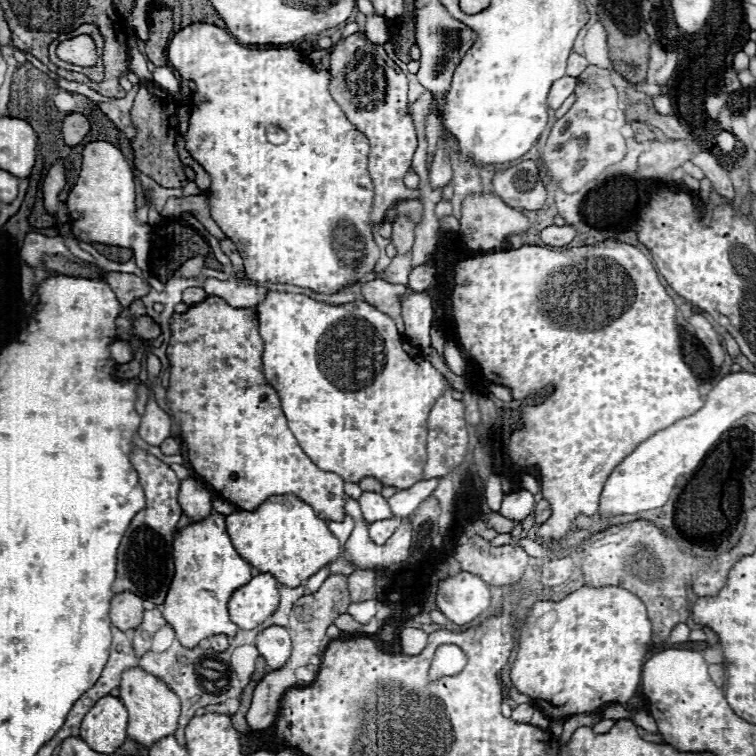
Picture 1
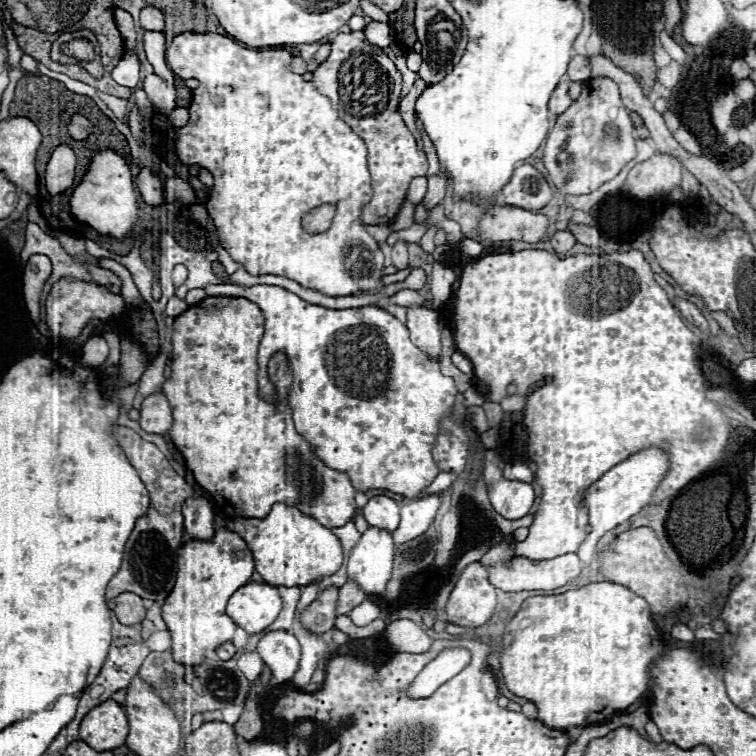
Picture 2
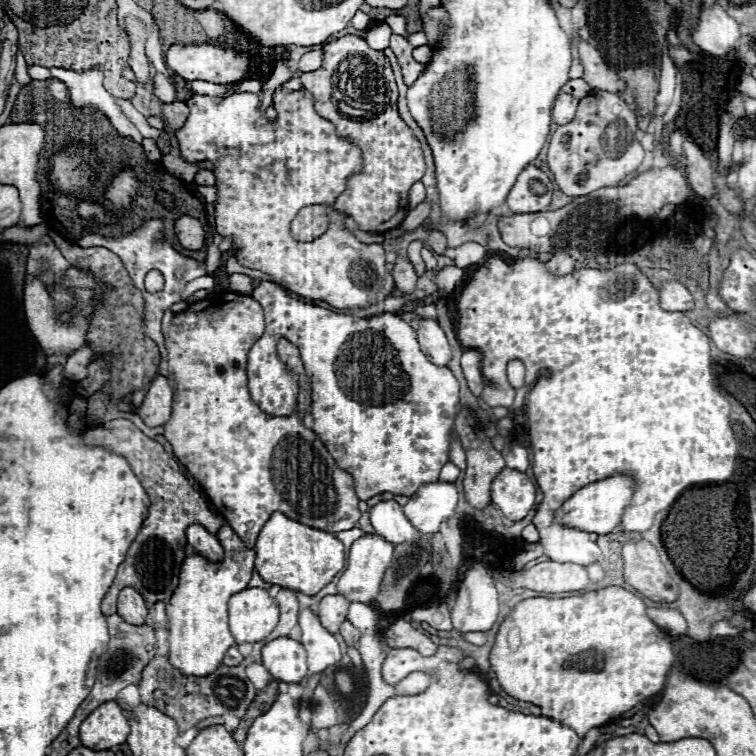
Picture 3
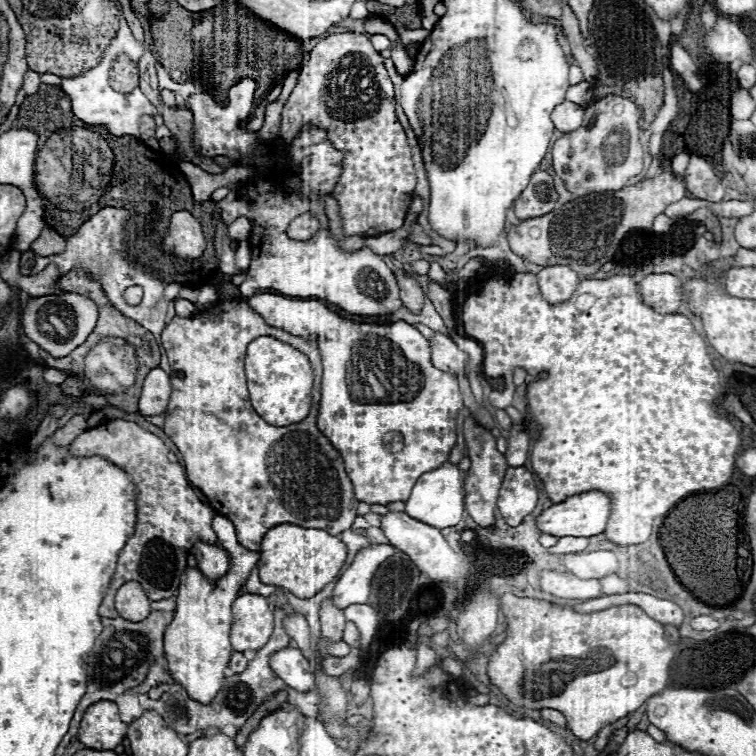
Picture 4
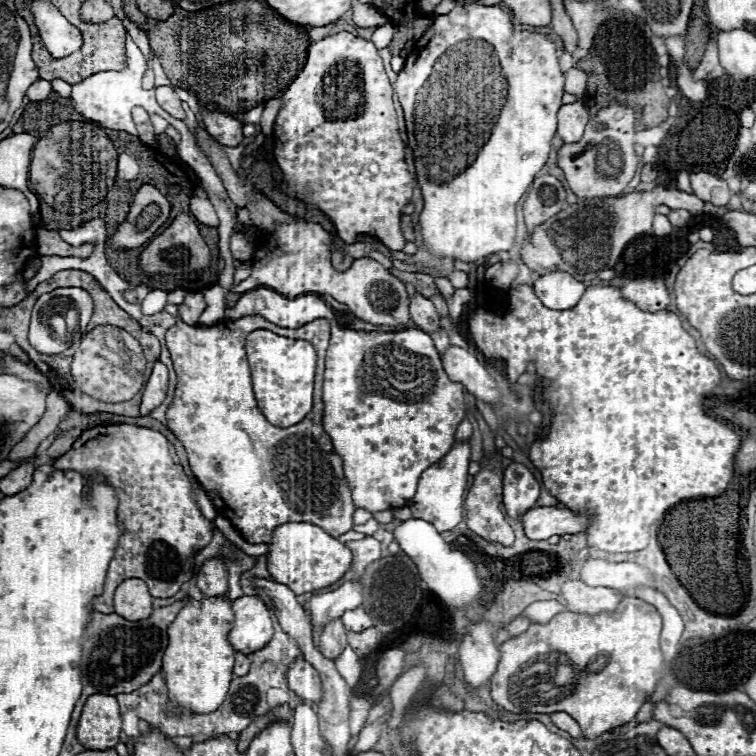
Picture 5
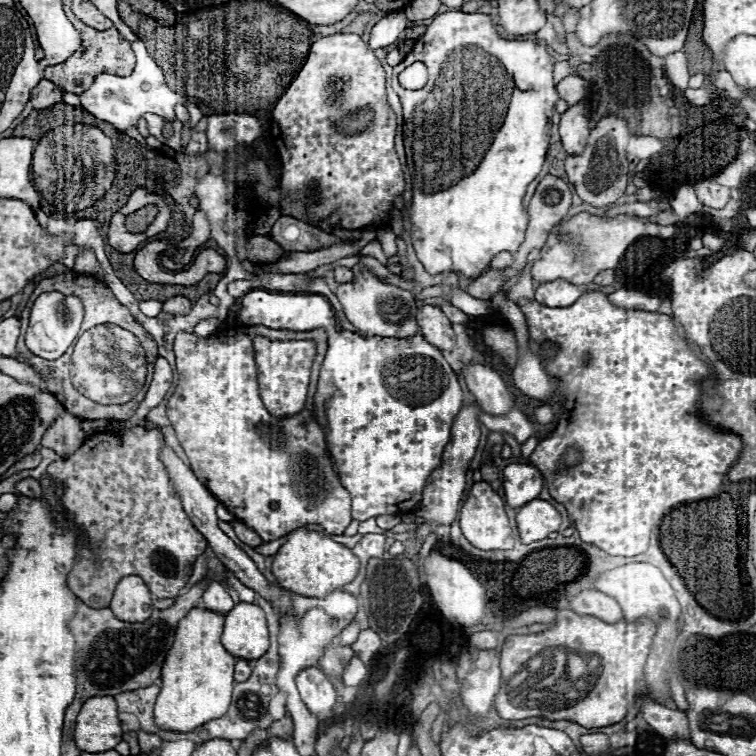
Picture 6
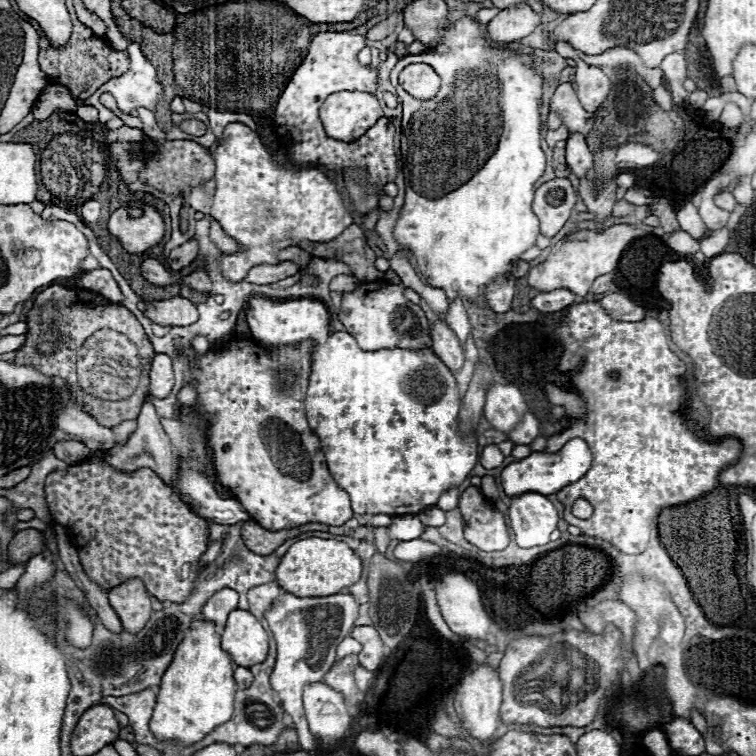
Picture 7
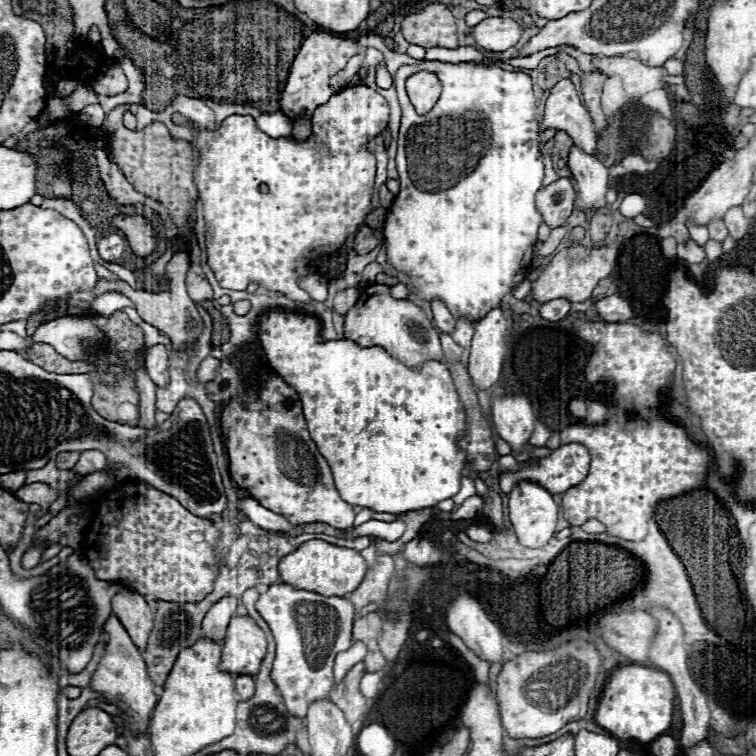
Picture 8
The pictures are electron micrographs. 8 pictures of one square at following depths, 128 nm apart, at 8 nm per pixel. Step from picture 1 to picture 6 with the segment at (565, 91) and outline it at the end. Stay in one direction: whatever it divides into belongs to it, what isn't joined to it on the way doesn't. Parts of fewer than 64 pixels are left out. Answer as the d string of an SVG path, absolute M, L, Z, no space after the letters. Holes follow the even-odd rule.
M578 102L576 106L568 108L562 114L560 136L562 136L562 144L564 144L564 150L566 150L568 156L584 152L586 140L588 140L588 134L590 134L588 118L590 118L590 110L586 108L584 102Z

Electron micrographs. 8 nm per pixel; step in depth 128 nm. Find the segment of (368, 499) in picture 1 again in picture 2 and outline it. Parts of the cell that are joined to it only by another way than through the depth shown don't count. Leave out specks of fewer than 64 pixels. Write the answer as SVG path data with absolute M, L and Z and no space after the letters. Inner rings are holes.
M374 496L362 510L366 522L370 526L394 532L400 524L400 504L386 496Z

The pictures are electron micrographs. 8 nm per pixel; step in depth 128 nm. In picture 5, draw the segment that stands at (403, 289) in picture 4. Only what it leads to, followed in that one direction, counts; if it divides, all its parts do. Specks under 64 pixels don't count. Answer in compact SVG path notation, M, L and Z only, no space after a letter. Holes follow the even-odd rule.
M414 294L410 298L410 318L414 320L414 324L420 330L424 330L428 334L440 330L440 314L436 312L434 304L420 294Z

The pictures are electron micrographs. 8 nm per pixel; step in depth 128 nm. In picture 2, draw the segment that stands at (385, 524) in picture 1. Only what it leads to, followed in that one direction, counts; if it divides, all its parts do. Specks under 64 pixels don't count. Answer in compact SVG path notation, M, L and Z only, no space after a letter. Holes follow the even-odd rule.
M368 528L356 546L350 552L348 558L348 580L356 582L366 594L382 594L386 590L386 584L390 580L392 572L392 560L394 560L394 540L386 530L380 528Z

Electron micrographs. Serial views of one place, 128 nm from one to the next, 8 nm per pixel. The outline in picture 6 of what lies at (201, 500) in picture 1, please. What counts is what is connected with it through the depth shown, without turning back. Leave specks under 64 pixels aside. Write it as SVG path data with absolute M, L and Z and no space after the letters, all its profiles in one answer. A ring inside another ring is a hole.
M210 582L202 598L204 598L204 608L212 610L212 612L226 614L234 608L232 596L226 592L226 588L220 582Z

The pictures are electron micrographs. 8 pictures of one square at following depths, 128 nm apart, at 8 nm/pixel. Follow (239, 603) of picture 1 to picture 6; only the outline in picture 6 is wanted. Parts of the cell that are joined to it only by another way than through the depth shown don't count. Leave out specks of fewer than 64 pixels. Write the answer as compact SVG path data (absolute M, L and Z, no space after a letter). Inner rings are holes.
M240 602L224 616L224 648L244 660L258 660L268 650L268 626L260 606Z

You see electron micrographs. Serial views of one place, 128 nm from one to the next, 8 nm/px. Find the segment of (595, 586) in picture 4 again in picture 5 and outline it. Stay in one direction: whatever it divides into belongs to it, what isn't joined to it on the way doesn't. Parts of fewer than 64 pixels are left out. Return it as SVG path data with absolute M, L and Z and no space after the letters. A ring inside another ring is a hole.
M580 580L566 582L562 586L562 596L566 598L566 606L572 612L590 614L590 616L600 614L600 612L614 612L618 608L620 600L622 600L610 588L604 588L604 586L592 588L592 586L586 586Z

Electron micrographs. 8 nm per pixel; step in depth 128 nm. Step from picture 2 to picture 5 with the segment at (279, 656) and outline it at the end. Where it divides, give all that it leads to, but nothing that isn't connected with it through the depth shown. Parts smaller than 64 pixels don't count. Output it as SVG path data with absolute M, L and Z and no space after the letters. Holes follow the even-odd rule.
M304 660L292 662L286 672L286 680L288 680L290 690L294 690L296 696L300 696L302 700L308 700L308 702L322 700L322 694L324 694L322 680L308 662Z

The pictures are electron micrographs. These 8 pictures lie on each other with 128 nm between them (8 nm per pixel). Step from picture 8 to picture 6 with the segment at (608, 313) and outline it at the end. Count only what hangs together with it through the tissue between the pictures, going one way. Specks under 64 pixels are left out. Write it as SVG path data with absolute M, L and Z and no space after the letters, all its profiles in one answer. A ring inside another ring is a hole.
M616 290L608 296L608 300L624 310L642 310L642 312L656 312L660 306L660 298L658 296L648 296L644 292L638 290Z

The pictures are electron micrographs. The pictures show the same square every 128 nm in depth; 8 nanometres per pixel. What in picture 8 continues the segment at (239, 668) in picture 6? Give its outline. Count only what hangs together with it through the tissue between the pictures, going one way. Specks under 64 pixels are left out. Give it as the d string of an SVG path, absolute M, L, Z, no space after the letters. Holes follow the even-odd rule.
M238 676L236 680L236 692L238 692L238 700L250 700L250 696L254 696L254 680L252 676Z

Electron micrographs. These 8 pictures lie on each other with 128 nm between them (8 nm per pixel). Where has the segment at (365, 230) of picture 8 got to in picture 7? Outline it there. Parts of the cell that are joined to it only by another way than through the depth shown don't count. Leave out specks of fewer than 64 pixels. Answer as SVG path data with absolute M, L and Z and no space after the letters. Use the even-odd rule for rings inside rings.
M352 224L338 238L330 242L324 244L308 242L302 244L300 248L308 250L312 256L318 258L336 258L340 262L346 262L354 270L354 276L360 282L372 282L384 278L384 274L374 268L376 256L374 252L370 252L370 246L366 244L366 236L358 224Z

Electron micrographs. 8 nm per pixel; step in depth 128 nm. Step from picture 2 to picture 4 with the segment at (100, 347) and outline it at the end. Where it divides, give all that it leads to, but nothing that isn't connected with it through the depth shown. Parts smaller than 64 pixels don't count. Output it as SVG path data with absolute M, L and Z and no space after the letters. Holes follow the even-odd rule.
M46 368L44 374L42 374L42 380L44 380L46 386L58 386L58 384L62 384L66 378L68 378L66 372L60 372L60 370L54 370L54 368Z

